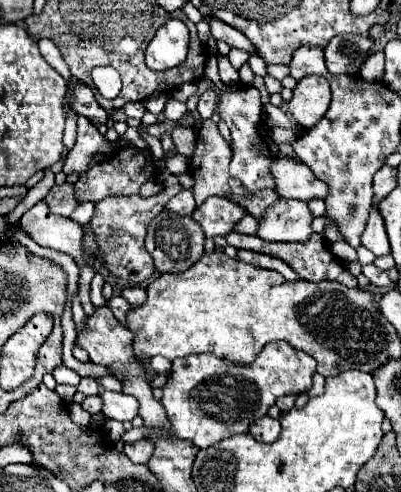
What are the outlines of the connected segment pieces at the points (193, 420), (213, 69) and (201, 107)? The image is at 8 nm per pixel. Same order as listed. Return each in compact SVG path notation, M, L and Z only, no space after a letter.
M265 344L253 364L241 366L221 360L211 354L187 356L173 360L169 380L163 386L161 404L171 420L171 434L181 440L191 440L197 448L249 430L249 424L263 418L267 410L285 394L303 394L311 388L315 360L291 344Z
M210 56L206 67L205 67L205 76L213 81L216 87L221 86L220 77L218 74L218 61L214 56Z
M209 88L201 94L199 104L197 104L197 112L201 114L203 120L211 120L213 112L215 112L215 106L217 106L217 96L215 96L215 90Z

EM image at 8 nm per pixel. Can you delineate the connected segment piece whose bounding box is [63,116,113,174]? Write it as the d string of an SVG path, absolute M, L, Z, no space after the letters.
M79 116L79 120L77 120L77 142L65 160L63 172L65 174L85 172L89 168L89 162L97 154L109 154L111 150L113 150L113 146L99 134L99 130L87 118Z

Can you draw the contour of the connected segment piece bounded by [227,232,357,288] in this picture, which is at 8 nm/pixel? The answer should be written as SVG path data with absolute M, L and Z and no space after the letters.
M231 232L231 234L227 234L227 242L235 248L245 248L245 250L253 250L253 252L263 252L267 256L275 256L275 258L287 262L299 274L299 278L303 278L303 280L309 280L309 282L335 280L335 282L351 286L351 288L357 286L357 278L351 276L347 266L343 268L341 260L327 248L327 242L325 242L323 234L313 234L311 240L307 240L307 242L265 242L257 236L245 236L245 234Z

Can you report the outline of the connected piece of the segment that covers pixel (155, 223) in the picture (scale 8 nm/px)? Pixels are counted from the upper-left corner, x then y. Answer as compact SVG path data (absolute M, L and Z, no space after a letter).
M163 210L149 224L145 248L151 254L155 270L159 274L179 274L191 268L203 256L203 240L205 240L203 230L191 216L179 216L175 212Z

